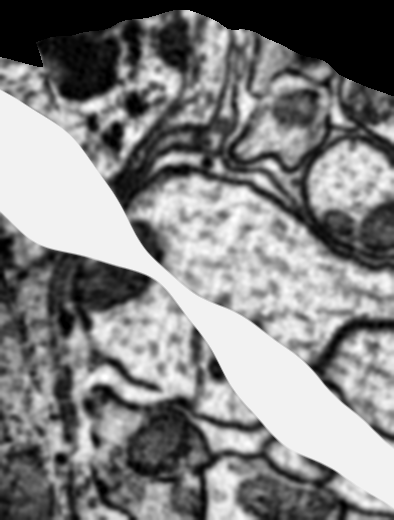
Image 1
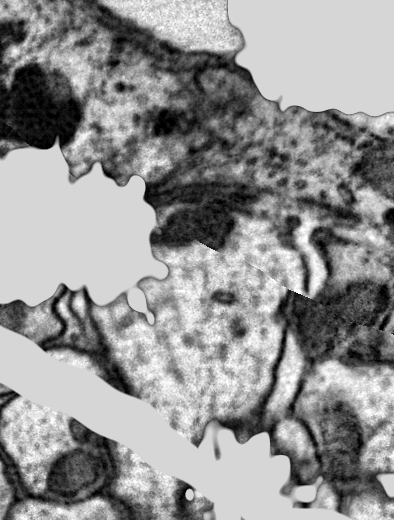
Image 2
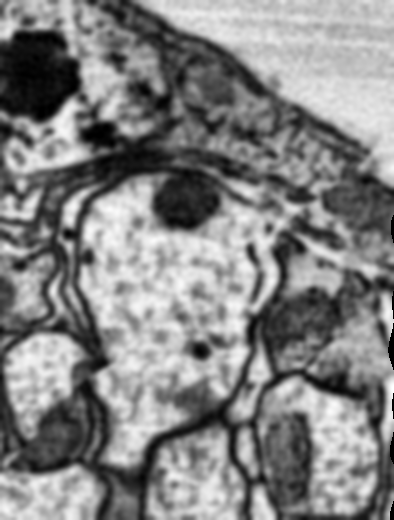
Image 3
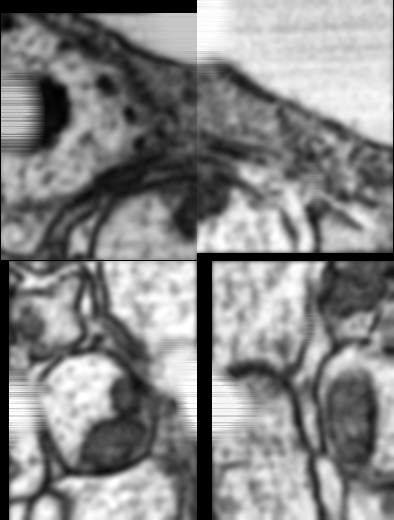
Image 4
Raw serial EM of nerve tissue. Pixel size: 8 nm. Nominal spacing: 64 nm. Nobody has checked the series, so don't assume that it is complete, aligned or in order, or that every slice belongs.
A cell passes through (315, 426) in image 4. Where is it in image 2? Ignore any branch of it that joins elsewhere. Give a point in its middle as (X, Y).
(290, 436)

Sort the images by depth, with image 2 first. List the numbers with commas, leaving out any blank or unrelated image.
2, 1, 3, 4

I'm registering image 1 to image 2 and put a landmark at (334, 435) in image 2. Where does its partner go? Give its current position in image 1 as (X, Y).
(290, 498)

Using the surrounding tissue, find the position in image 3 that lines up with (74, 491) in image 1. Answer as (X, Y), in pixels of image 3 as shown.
(376, 265)

